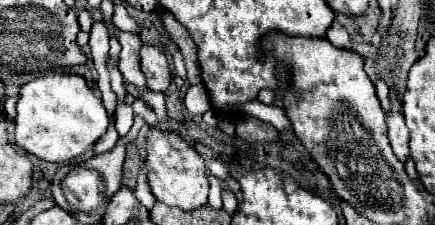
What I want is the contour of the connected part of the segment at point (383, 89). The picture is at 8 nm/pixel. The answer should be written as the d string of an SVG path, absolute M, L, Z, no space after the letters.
M378 79L375 82L375 87L378 99L380 100L382 109L384 110L384 112L386 112L386 118L387 118L388 112L390 111L390 102L388 98L389 87L381 79Z

